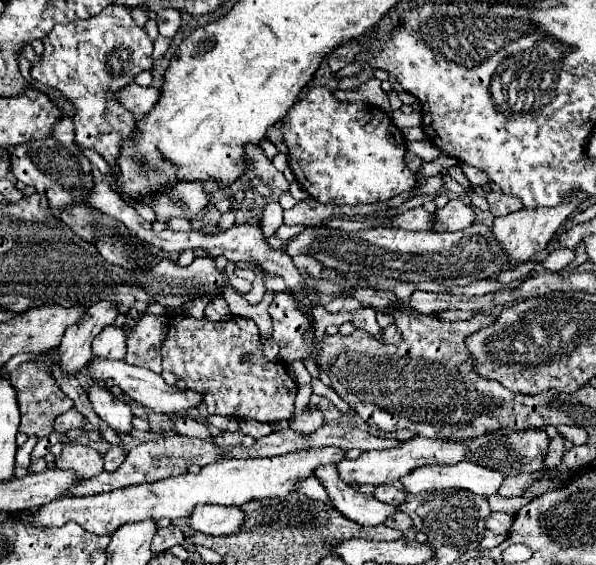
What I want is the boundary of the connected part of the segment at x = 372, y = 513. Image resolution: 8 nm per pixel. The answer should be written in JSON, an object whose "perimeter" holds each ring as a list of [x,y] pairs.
{"perimeter":[[[331,464],[317,468],[315,476],[327,488],[329,498],[333,502],[333,508],[339,510],[343,516],[347,516],[349,520],[355,520],[363,526],[377,526],[381,522],[385,522],[389,516],[393,516],[395,512],[399,512],[397,506],[383,504],[383,502],[375,500],[373,496],[363,496],[361,492],[347,488],[339,480],[337,468]]]}

